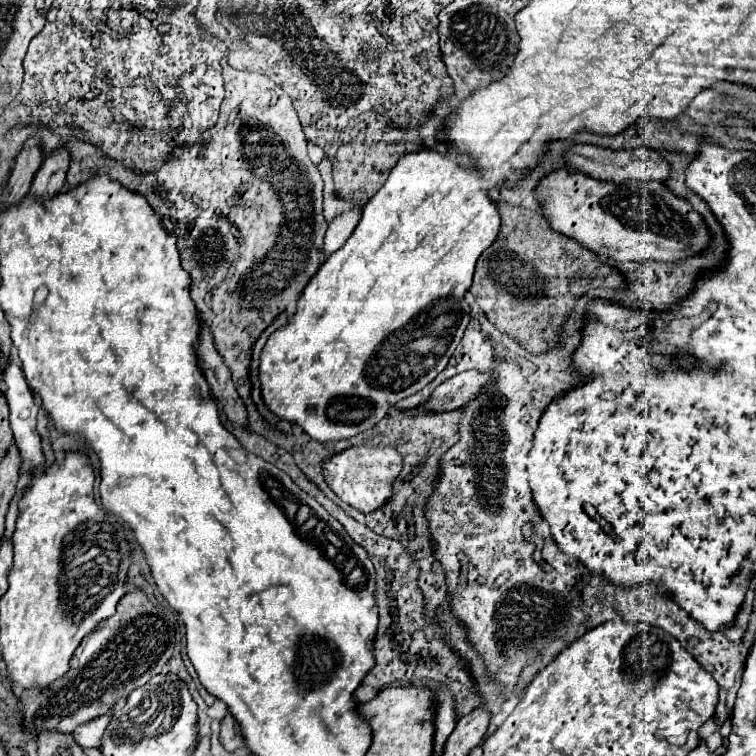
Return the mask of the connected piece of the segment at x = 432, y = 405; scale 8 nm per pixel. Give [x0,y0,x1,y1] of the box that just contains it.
[416,372,490,412]

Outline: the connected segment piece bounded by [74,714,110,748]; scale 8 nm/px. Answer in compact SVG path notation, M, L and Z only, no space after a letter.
M104 714L104 716L100 716L100 718L96 718L96 720L80 726L80 728L76 728L74 740L76 740L82 748L90 748L90 746L96 746L96 748L98 748L98 746L100 746L100 738L102 738L102 734L104 734L104 728L106 728L108 720L110 720L110 714Z

